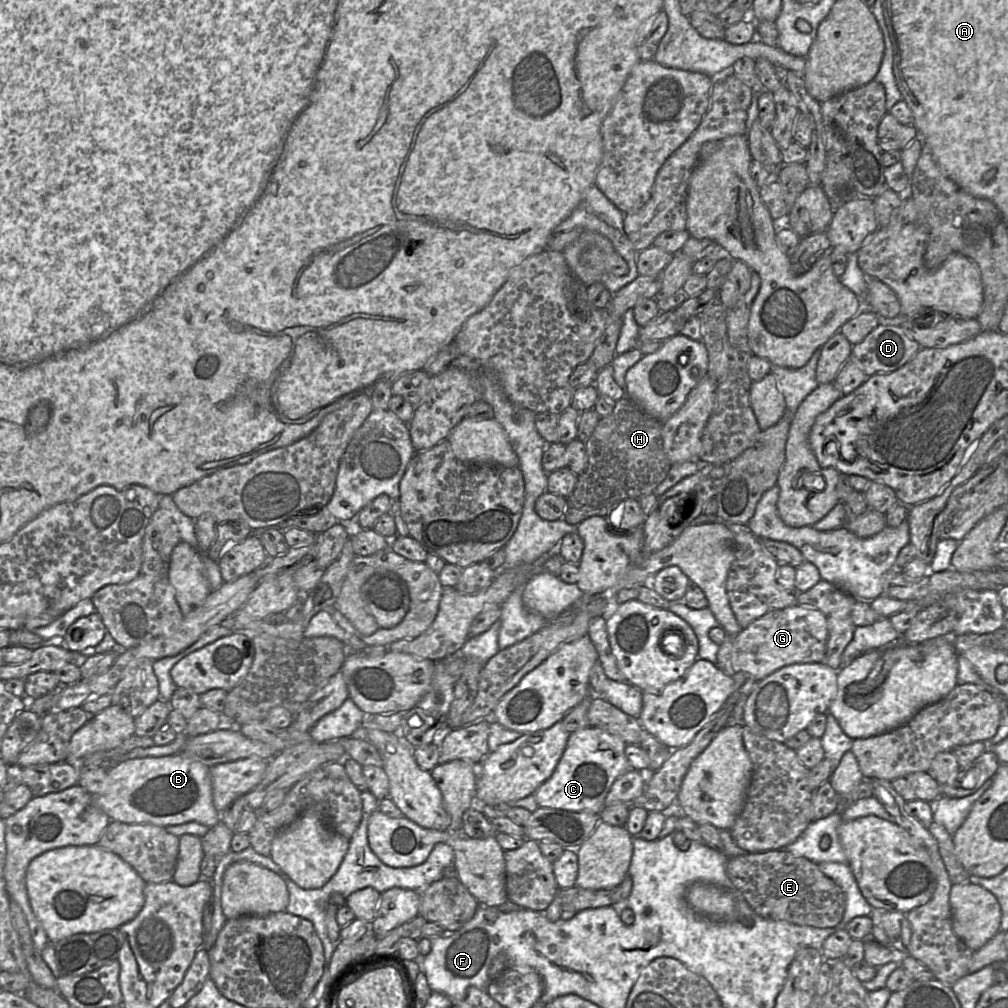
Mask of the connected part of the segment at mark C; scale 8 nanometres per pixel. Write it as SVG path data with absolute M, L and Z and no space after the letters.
M588 726L572 732L553 774L534 792L538 806L599 815L605 806L605 798L614 781L631 769L625 756L626 745L620 737L597 727Z

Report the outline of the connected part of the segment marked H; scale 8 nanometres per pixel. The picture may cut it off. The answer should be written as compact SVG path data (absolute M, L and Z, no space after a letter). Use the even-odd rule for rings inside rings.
M627 395L614 403L610 415L600 418L589 439L585 442L587 466L577 476L573 492L566 498L567 507L563 519L574 526L591 516L607 516L620 502L653 493L666 478L671 463L664 451L662 441L663 422L646 414Z

